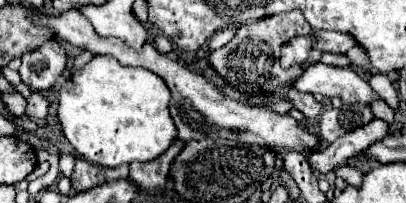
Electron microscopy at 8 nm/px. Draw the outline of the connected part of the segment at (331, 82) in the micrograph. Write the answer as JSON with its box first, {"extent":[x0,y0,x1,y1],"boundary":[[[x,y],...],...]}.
{"extent":[292,64,376,104],"boundary":[[[310,64],[304,74],[294,80],[292,84],[298,92],[310,92],[310,94],[322,94],[326,98],[340,98],[344,104],[370,104],[376,96],[376,92],[370,88],[368,82],[364,82],[356,72],[348,68],[336,68],[326,64]]]}

